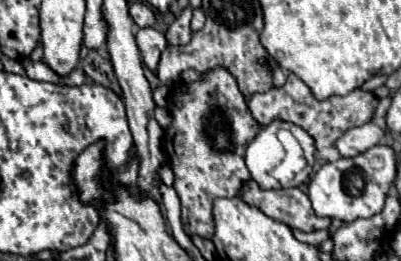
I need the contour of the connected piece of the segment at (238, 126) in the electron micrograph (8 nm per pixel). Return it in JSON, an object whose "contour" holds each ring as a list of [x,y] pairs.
{"contour":[[[213,68],[201,80],[179,84],[171,90],[171,126],[165,130],[163,148],[173,168],[173,188],[181,198],[181,220],[187,234],[213,236],[213,198],[233,198],[249,172],[243,156],[247,144],[257,136],[259,124],[249,114],[237,80],[225,68]]]}

